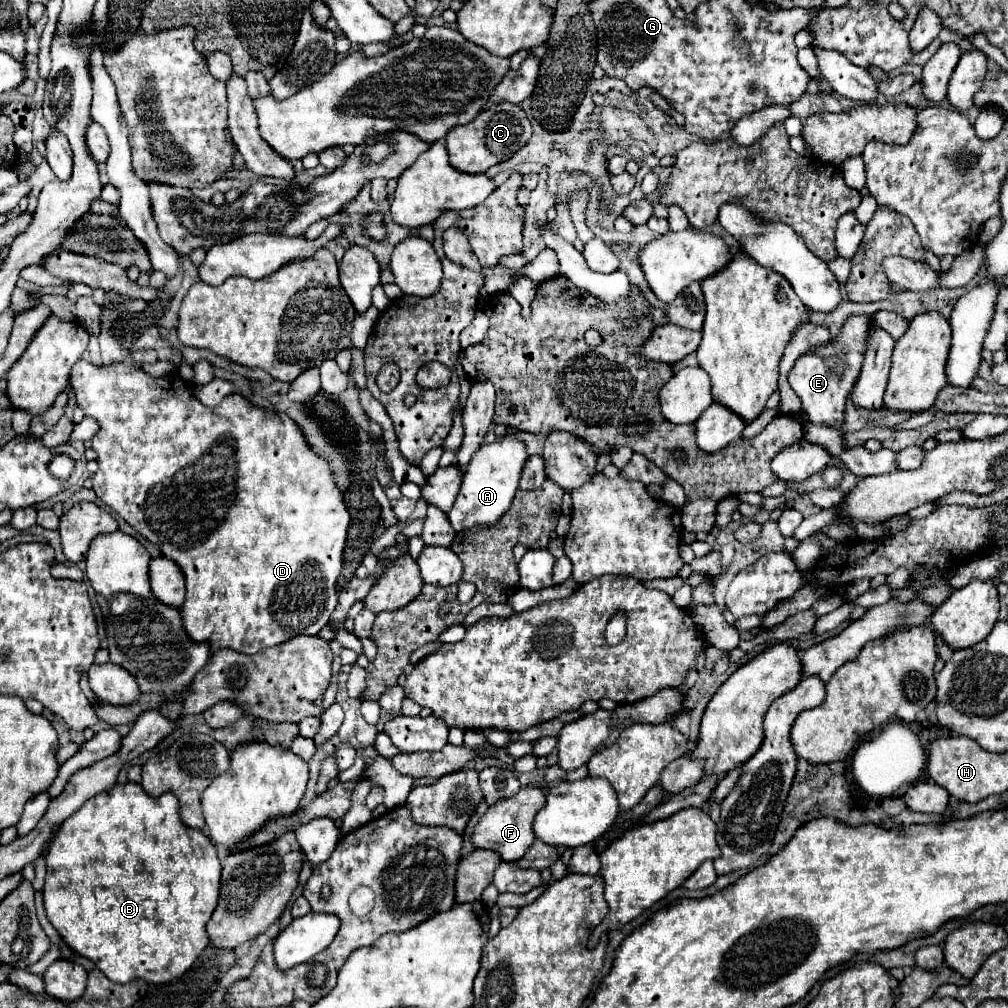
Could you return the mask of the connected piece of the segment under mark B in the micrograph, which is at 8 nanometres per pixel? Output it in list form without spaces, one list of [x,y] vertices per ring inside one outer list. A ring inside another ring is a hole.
[[[116,784],[62,822],[46,854],[44,908],[62,940],[92,960],[112,982],[126,984],[140,978],[148,984],[164,984],[182,976],[208,946],[206,922],[218,902],[220,870],[210,838],[180,820],[174,794],[150,798],[140,784]]]

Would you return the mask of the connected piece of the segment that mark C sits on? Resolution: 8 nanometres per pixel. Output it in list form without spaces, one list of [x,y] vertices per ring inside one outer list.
[[[504,102],[480,112],[472,122],[452,128],[446,136],[446,150],[450,156],[450,164],[456,170],[476,174],[476,172],[486,172],[490,166],[512,158],[512,154],[520,150],[530,140],[530,136],[532,136],[532,126],[524,110],[520,110],[516,104]]]

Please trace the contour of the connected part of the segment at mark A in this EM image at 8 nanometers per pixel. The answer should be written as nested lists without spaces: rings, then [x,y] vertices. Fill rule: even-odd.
[[[514,436],[496,438],[496,442],[482,446],[472,456],[472,462],[468,464],[462,478],[460,494],[456,496],[456,502],[448,512],[448,520],[456,532],[478,526],[478,524],[494,526],[500,520],[500,516],[510,508],[512,498],[518,490],[518,480],[520,480],[526,458],[528,458],[526,446]]]

